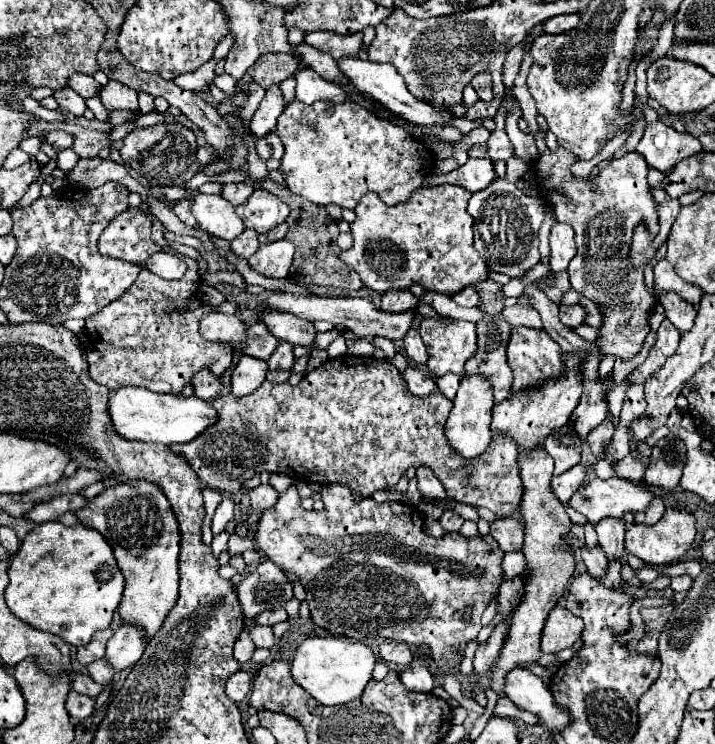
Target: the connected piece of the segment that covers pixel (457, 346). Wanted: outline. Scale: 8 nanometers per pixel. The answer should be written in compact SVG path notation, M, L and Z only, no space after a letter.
M425 317L419 331L429 351L427 367L431 373L437 377L445 373L465 373L465 361L477 351L475 323Z

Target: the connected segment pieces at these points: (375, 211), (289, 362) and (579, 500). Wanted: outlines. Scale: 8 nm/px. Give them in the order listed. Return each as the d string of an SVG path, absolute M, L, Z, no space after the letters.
M437 185L415 189L405 203L387 207L377 193L365 193L355 207L357 219L351 223L353 245L349 251L341 251L339 259L351 265L359 273L361 281L377 293L385 293L387 289L409 289L419 283L427 291L455 295L475 281L485 281L489 269L473 247L473 217L467 213L469 197L471 193L463 187Z
M281 341L279 347L275 349L275 353L269 357L267 361L269 371L291 371L293 367L293 347L289 347L287 341Z
M595 477L573 493L569 505L583 513L589 523L599 523L605 517L623 517L625 511L645 511L653 497L645 487L637 487L627 479Z

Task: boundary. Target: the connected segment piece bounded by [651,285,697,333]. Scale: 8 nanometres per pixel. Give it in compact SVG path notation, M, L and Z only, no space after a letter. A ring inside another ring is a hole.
M655 285L651 287L651 293L659 299L659 303L663 305L665 309L665 315L667 319L677 327L679 333L685 333L689 331L689 327L693 327L693 319L697 315L697 311L693 309L693 305L689 305L687 301L683 301L677 293L673 291L667 291L667 293L661 293L655 289Z

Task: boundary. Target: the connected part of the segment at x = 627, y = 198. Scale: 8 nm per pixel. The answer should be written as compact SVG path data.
M563 147L557 151L545 149L531 169L539 179L539 197L553 207L557 221L569 223L575 229L577 255L569 263L567 271L571 289L591 299L603 315L599 337L595 341L599 353L613 355L617 359L631 359L641 351L645 337L651 331L647 319L657 305L657 299L645 287L643 269L629 263L633 229L645 225L651 235L657 235L659 227L657 203L647 183L649 165L639 153L627 153L599 169L599 173L589 181L571 175L569 165L575 161L577 157Z

